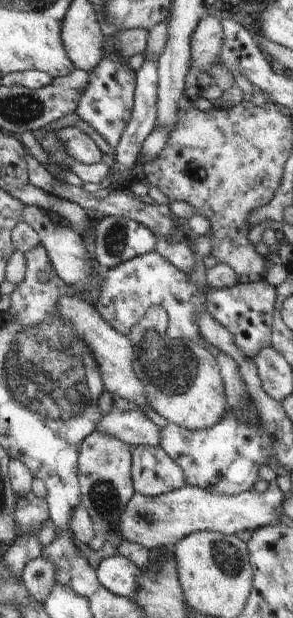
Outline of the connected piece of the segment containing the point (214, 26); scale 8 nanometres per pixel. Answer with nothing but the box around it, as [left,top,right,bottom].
[191,16,222,70]

